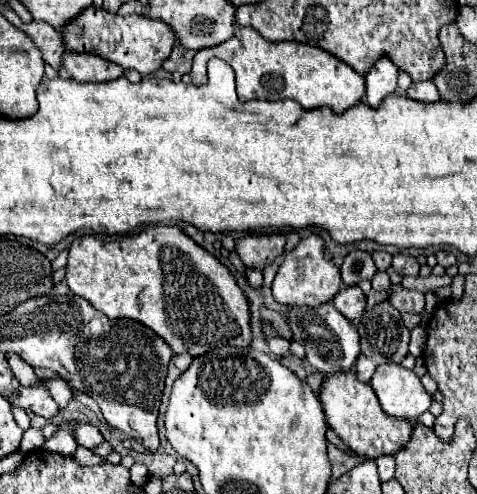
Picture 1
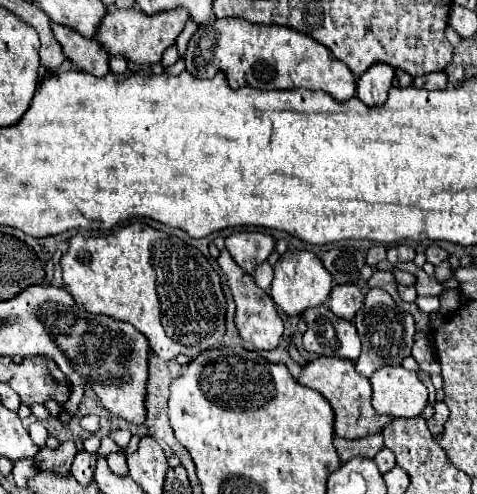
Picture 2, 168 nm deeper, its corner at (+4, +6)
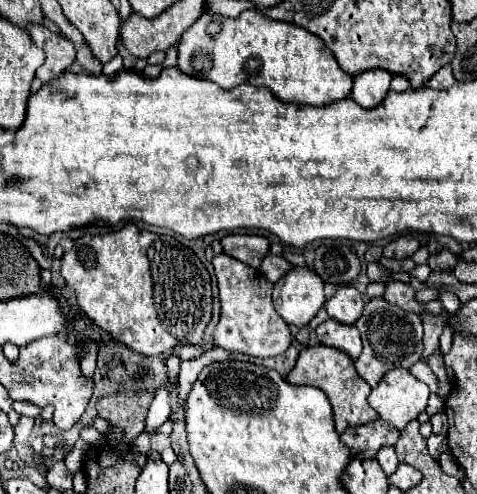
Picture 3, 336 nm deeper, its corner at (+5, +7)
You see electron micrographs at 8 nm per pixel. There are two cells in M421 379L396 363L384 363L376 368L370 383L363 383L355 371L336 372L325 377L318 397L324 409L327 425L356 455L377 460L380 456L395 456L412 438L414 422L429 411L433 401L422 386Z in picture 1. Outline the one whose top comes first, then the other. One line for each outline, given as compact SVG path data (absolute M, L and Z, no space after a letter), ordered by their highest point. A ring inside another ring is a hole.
M384 363L374 371L370 386L388 416L415 422L424 412L429 411L430 403L433 401L420 381L421 379L414 374L413 370L402 367L400 363Z
M355 371L336 372L325 377L318 395L327 425L356 455L377 460L380 456L395 456L412 438L414 422L388 416L370 383L363 383Z

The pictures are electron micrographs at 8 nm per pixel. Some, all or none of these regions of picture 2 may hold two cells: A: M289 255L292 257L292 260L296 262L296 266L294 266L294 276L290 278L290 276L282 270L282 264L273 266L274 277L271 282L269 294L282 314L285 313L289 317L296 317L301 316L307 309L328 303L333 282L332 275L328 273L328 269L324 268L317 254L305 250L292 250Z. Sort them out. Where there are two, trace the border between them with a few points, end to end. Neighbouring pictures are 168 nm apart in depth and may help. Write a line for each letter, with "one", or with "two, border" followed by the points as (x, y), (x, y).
A: one

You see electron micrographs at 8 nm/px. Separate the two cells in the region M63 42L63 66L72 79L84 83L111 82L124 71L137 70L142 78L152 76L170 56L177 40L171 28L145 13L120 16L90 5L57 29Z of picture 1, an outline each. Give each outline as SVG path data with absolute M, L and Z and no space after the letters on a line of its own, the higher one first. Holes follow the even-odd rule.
M93 5L84 8L73 20L68 20L57 32L62 38L63 52L91 53L119 64L125 70L137 70L142 78L158 71L177 44L171 28L161 20L149 18L145 13L120 16Z
M63 52L63 66L72 79L84 83L111 82L124 76L119 64L91 53Z

